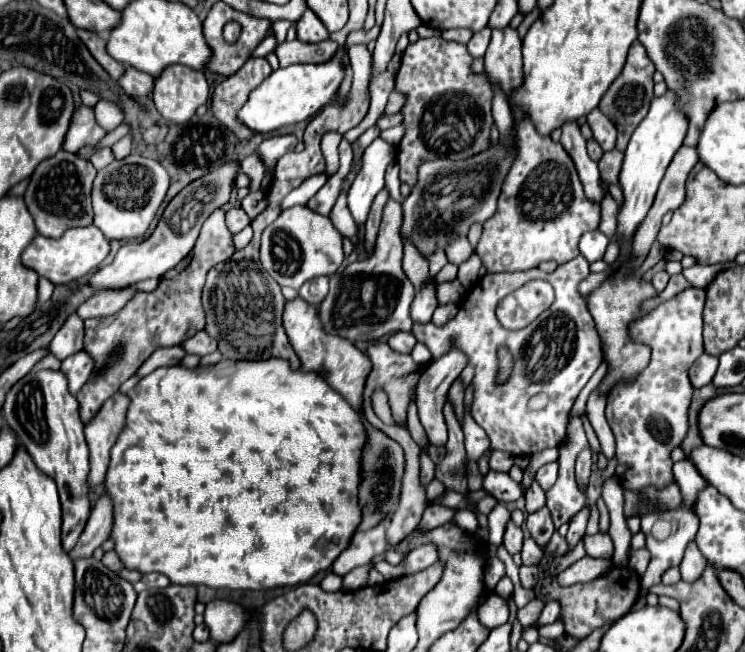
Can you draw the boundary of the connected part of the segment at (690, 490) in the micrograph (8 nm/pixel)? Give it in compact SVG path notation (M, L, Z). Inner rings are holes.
M689 459L677 461L673 465L673 477L679 483L679 487L683 489L683 497L687 497L687 501L691 501L691 497L695 497L695 493L699 493L699 489L707 487L705 479L699 475L699 471L695 469L695 465Z

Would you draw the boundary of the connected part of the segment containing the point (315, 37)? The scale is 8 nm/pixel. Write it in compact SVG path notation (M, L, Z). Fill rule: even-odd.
M305 9L305 13L301 15L295 27L297 27L297 39L303 43L319 43L319 41L329 39L327 27L311 9Z

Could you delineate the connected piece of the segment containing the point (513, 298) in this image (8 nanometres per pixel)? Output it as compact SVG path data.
M529 281L513 295L507 295L496 308L499 323L507 329L523 329L527 323L533 323L553 303L554 290L545 287L543 281Z

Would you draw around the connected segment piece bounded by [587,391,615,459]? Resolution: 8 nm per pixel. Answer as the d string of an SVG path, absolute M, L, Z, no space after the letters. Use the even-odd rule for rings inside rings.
M593 391L587 401L587 415L589 415L589 421L591 421L597 437L599 437L601 451L607 455L607 459L611 459L615 455L615 439L613 439L611 427L605 419L605 399L599 397L597 391Z

